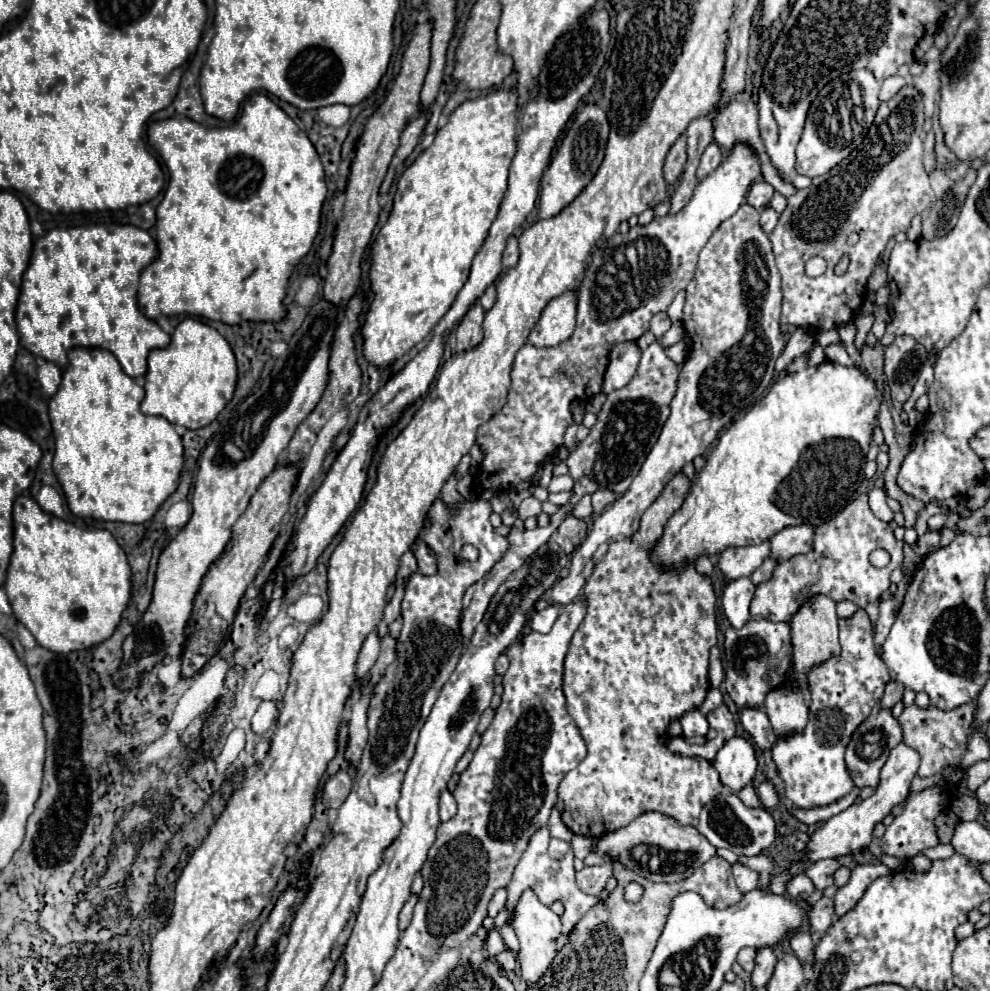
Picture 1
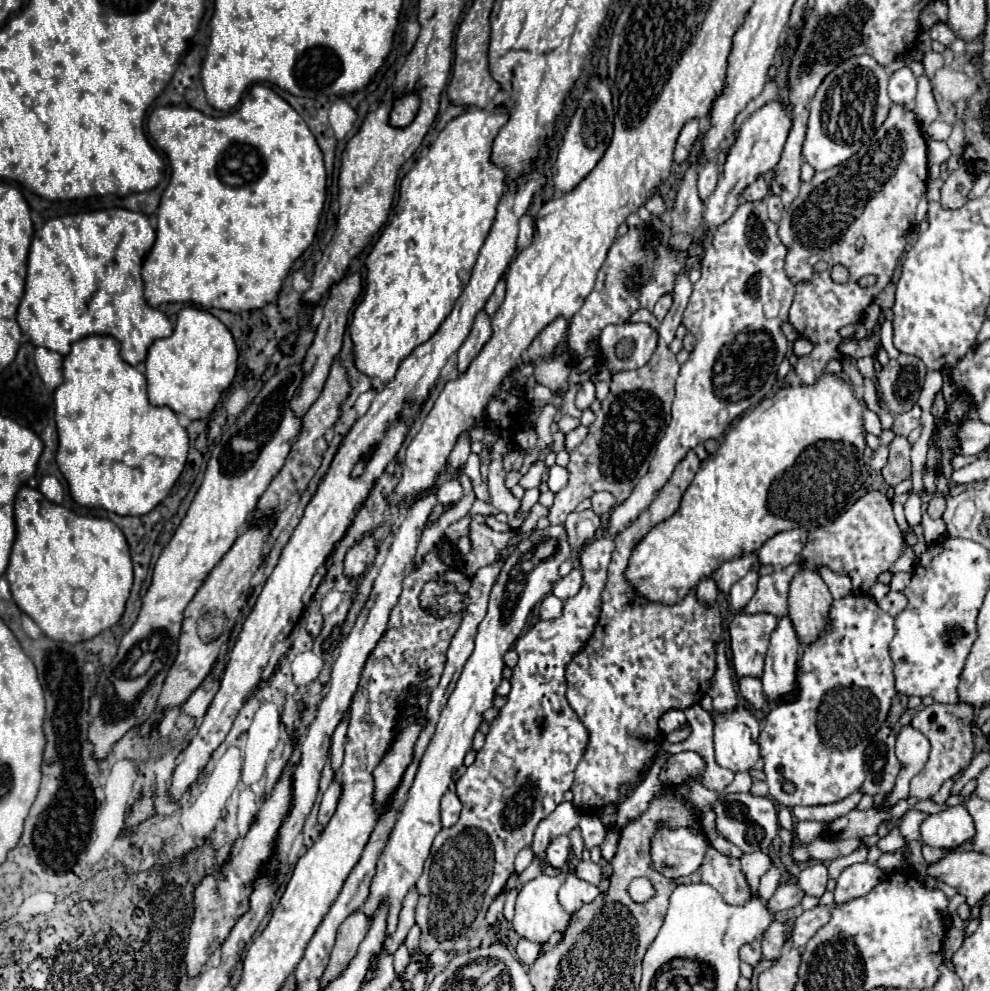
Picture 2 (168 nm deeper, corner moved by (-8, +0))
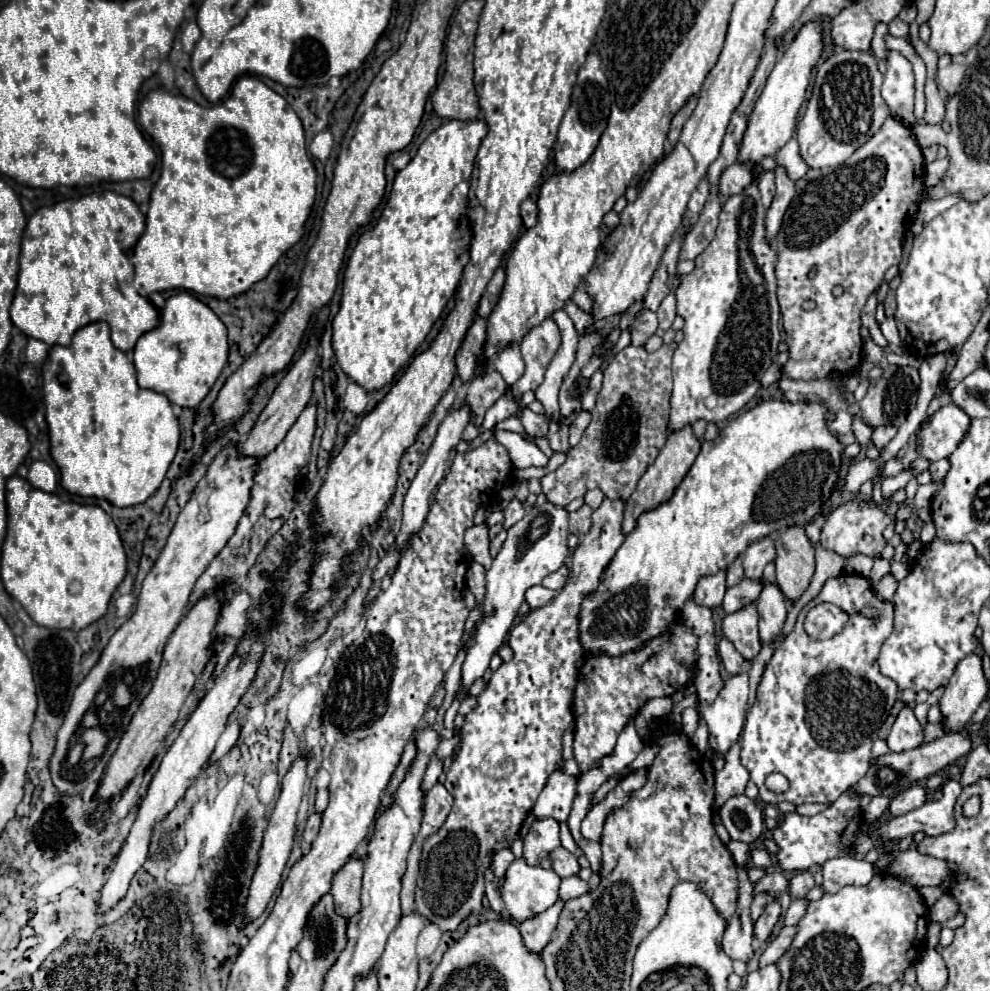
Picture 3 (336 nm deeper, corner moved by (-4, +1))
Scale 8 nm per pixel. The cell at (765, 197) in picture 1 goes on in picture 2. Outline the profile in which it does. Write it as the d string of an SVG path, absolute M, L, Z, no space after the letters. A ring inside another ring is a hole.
M760 176L756 182L752 182L750 186L744 188L742 198L744 198L744 200L762 200L764 196L768 196L768 192L770 192L770 188L768 188L766 180Z

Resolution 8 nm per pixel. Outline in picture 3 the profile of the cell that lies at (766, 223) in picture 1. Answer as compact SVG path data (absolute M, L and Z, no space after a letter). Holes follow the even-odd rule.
M768 171L768 173L764 173L764 175L760 177L758 189L760 189L760 193L762 193L762 203L764 203L764 207L768 209L770 203L772 203L774 191L776 191L776 187L774 187L774 173L772 173L772 171Z

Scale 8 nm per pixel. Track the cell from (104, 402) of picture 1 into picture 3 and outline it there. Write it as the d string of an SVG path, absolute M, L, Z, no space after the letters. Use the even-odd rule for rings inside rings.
M98 321L98 323L90 323L82 329L78 329L72 337L72 343L68 347L62 347L62 345L54 345L50 349L50 355L44 363L44 369L42 369L42 379L44 379L44 401L46 401L46 421L48 421L48 427L50 427L50 453L60 469L60 475L64 471L64 489L74 493L74 495L80 495L80 497L98 497L98 499L106 499L110 501L112 505L116 507L132 507L132 505L140 505L144 503L148 497L152 497L156 493L156 489L162 485L164 477L166 477L166 471L168 467L172 465L174 457L176 457L176 451L178 451L178 443L180 443L180 427L178 427L178 419L172 411L172 405L170 401L166 399L166 395L160 395L156 391L150 391L150 389L140 389L138 383L136 383L136 369L134 369L134 363L132 359L122 353L120 349L114 347L112 339L110 339L110 327L108 323L104 321Z

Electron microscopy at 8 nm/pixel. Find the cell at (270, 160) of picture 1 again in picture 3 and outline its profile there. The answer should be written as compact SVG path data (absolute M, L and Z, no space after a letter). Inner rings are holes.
M244 75L236 81L230 97L214 107L200 107L182 95L172 95L166 89L154 89L140 103L138 121L144 127L144 131L154 139L154 143L160 147L162 175L160 175L160 179L154 185L152 195L150 195L150 209L146 215L146 231L134 247L134 259L132 259L134 273L136 273L134 289L144 297L148 297L150 293L156 293L156 291L164 293L164 291L180 289L180 291L190 291L196 295L216 297L216 299L224 301L224 299L238 297L238 295L246 293L254 283L266 279L270 269L274 267L274 263L290 247L294 247L300 241L300 237L304 235L304 225L310 217L314 197L316 197L316 169L314 169L314 163L312 163L308 149L306 149L302 123L300 123L298 115L294 113L294 109L278 93L274 93L266 83L262 83L258 77Z

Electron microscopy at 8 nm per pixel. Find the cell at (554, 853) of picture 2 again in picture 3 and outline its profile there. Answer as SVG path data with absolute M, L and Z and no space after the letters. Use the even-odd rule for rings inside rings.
M554 819L534 821L532 829L524 841L524 859L528 859L528 863L550 867L548 855L556 847L560 847L560 825L558 825L558 821L554 821ZM542 855L544 855L544 859L540 861Z

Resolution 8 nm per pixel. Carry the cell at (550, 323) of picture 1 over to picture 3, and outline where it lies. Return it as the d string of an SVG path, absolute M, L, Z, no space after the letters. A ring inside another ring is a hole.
M552 317L542 321L538 327L530 329L520 343L526 371L524 371L524 377L520 377L508 389L508 395L520 399L526 391L536 391L558 347L560 347L560 329Z

